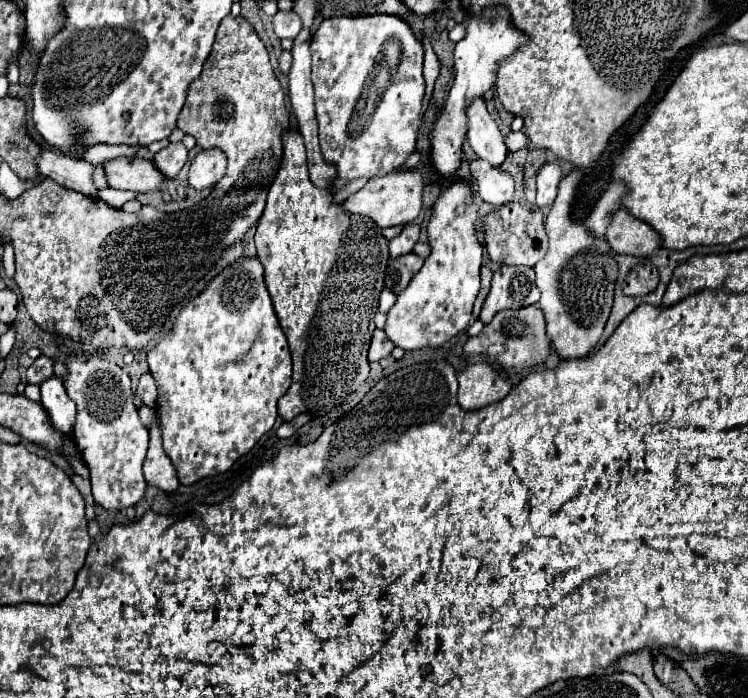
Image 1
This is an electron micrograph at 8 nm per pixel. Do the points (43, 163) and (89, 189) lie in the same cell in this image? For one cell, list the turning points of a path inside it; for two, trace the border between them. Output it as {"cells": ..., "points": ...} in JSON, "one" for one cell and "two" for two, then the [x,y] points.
{"cells":"one","points":[[66,174]]}

